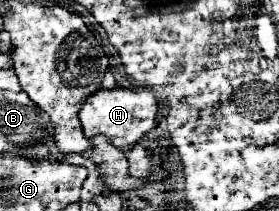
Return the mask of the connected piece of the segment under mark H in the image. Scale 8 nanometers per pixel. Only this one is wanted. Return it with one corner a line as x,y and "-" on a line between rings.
98,89
86,99
86,105
80,111
80,123
84,129
84,135
88,139
94,139
96,135
104,135
110,139
110,143
122,151
132,149
142,135
146,135
156,125
156,111
158,103
156,97
150,91
132,91
132,89

